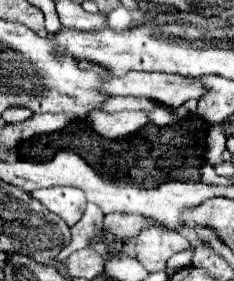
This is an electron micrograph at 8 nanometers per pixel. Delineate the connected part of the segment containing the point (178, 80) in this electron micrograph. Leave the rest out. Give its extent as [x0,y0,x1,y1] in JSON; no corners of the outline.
[104,71,202,109]

